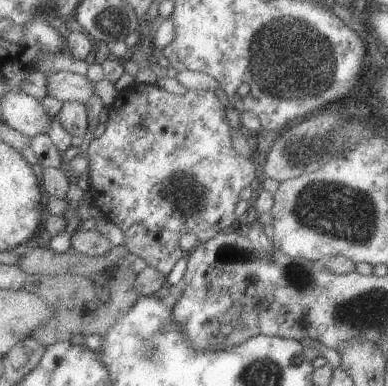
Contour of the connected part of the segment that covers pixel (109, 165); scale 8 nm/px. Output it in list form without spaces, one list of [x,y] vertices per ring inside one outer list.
[[[130,84],[118,90],[108,108],[104,134],[88,144],[84,156],[90,172],[88,192],[92,208],[98,208],[108,224],[120,228],[124,246],[130,254],[142,258],[144,264],[156,268],[164,276],[170,274],[182,256],[178,238],[192,234],[196,236],[196,242],[202,244],[220,232],[226,232],[236,220],[234,208],[240,202],[240,190],[254,186],[258,176],[254,160],[248,160],[230,148],[230,126],[224,118],[224,104],[218,102],[212,90],[168,94],[156,84]]]

